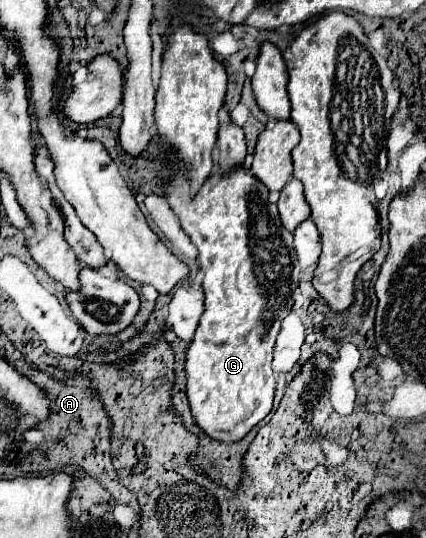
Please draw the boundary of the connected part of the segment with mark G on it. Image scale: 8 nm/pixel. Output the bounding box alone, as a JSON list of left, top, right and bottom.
[167,166,299,442]

